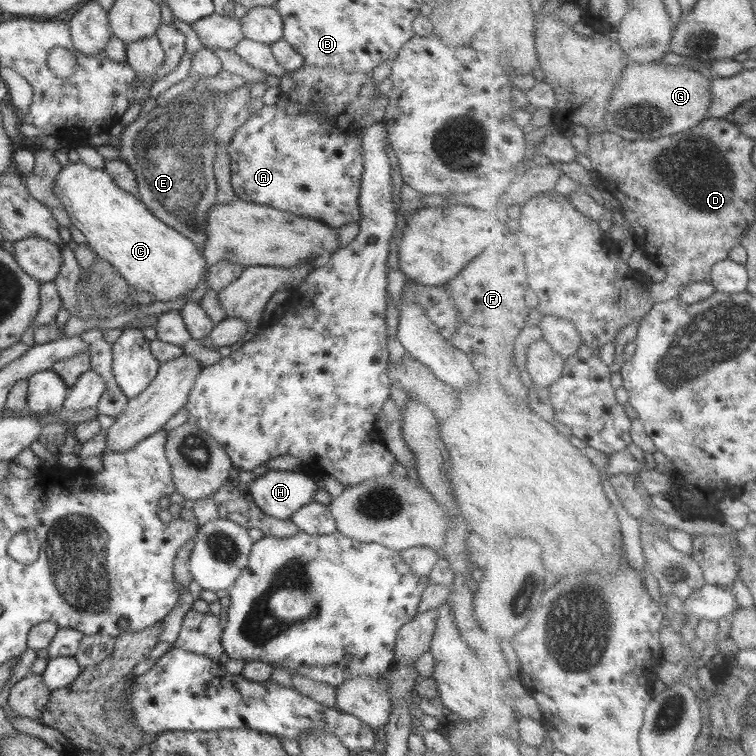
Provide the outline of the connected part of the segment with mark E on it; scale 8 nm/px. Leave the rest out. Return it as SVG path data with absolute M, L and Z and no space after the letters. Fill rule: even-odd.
M195 87L180 92L173 100L164 106L156 106L142 118L128 124L120 136L118 159L127 162L135 172L138 183L137 197L147 206L152 214L184 234L196 244L202 252L206 242L206 216L208 210L216 204L218 188L214 178L212 165L216 158L216 138L214 127L220 122L217 120L216 94L202 91Z

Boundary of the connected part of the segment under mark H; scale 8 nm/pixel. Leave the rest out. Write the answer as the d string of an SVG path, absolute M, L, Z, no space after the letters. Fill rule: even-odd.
M269 470L249 483L250 495L256 506L267 516L287 521L296 512L314 502L314 494L321 487L318 478L310 477L302 471Z

